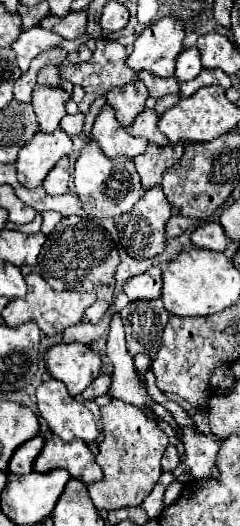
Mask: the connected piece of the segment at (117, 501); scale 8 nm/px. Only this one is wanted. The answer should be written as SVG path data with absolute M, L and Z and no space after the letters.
M112 398L108 406L99 406L100 416L104 422L104 440L100 442L100 452L96 454L96 462L104 472L104 478L96 484L90 484L90 498L94 506L102 510L118 510L140 506L146 496L150 496L162 474L162 454L168 446L168 436L160 426L150 420L142 410Z

